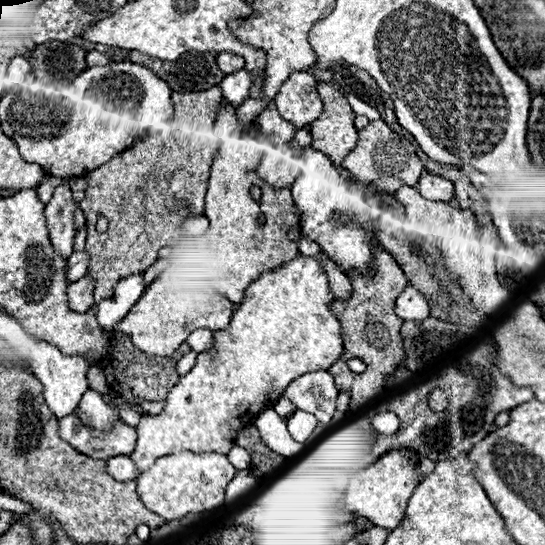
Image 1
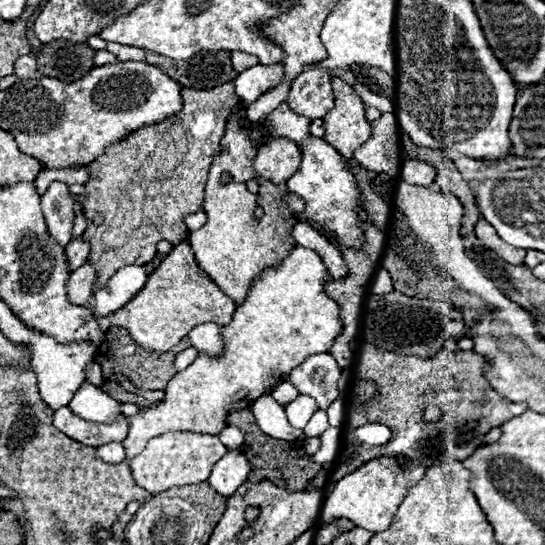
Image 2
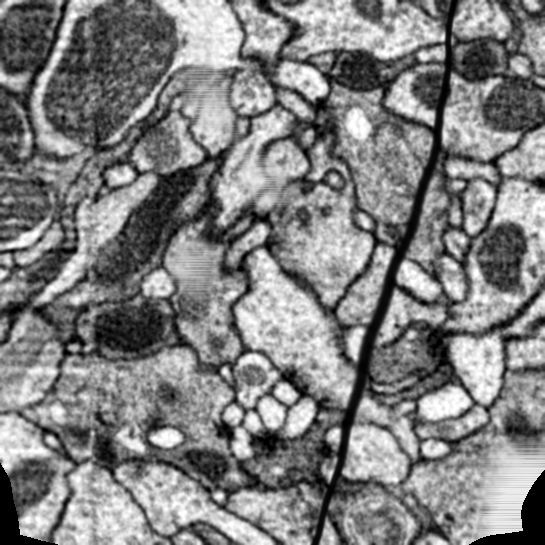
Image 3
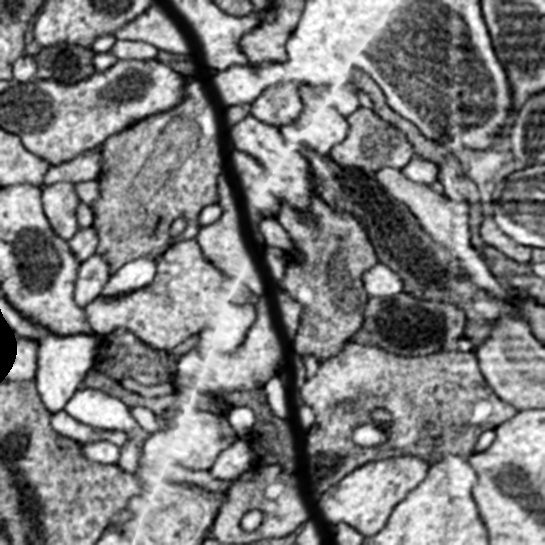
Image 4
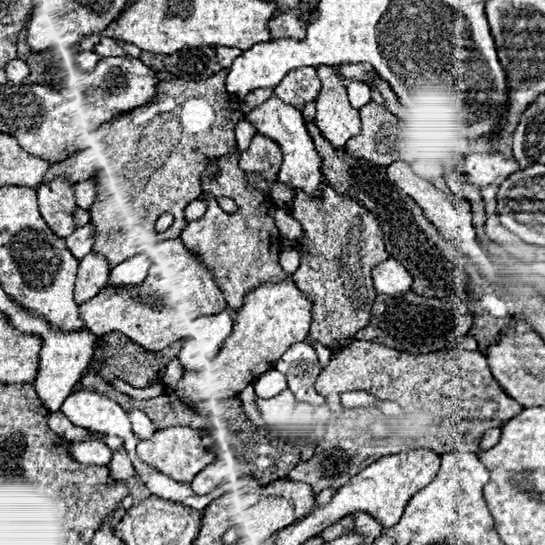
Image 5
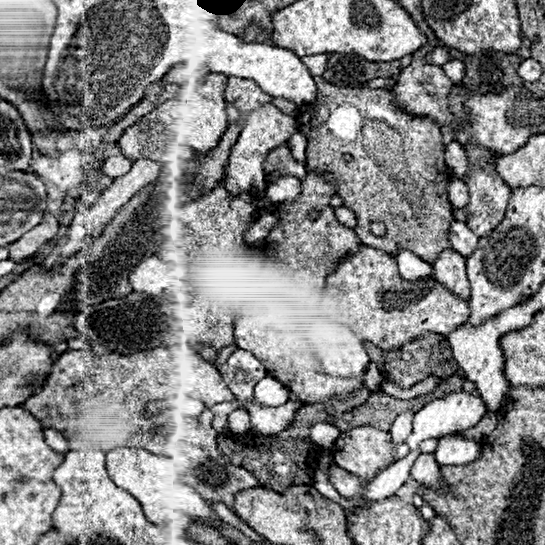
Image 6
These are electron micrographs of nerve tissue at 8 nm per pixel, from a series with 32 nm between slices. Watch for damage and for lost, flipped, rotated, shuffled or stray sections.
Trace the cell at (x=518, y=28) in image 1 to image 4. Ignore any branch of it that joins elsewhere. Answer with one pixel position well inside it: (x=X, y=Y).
(x=525, y=27)

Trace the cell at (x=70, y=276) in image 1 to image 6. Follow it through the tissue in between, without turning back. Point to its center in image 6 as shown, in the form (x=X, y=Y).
(x=462, y=240)

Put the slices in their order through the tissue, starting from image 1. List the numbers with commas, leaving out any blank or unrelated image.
1, 2, 3, 4, 5, 6

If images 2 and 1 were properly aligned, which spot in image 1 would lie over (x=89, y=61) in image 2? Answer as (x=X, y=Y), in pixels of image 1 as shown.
(x=80, y=63)

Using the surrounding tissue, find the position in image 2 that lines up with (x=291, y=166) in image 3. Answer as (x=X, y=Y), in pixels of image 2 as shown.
(x=269, y=165)

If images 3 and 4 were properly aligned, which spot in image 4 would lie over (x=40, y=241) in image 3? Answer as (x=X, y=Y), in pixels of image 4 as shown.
(x=505, y=237)

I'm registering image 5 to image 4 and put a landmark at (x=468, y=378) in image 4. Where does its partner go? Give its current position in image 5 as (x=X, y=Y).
(x=477, y=375)

